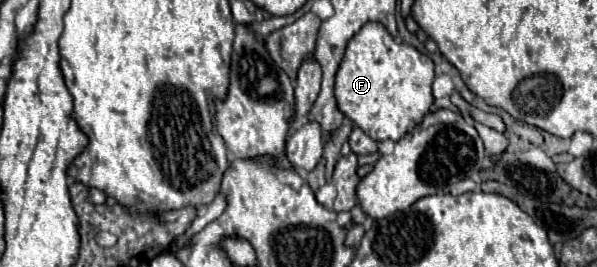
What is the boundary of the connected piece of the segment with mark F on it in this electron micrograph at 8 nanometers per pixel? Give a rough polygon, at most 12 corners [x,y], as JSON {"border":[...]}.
{"border":[[368,23],[336,75],[340,111],[398,141],[430,111],[434,63]]}

